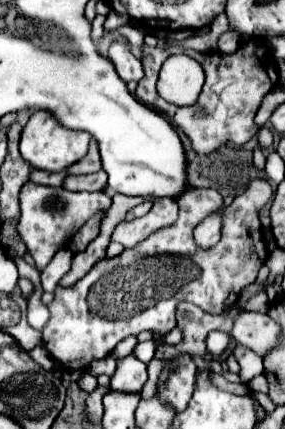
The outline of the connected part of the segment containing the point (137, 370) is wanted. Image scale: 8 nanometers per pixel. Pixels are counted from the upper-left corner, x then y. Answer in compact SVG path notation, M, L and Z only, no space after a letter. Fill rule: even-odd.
M133 353L117 359L117 369L111 375L113 391L141 391L147 381L147 365Z

